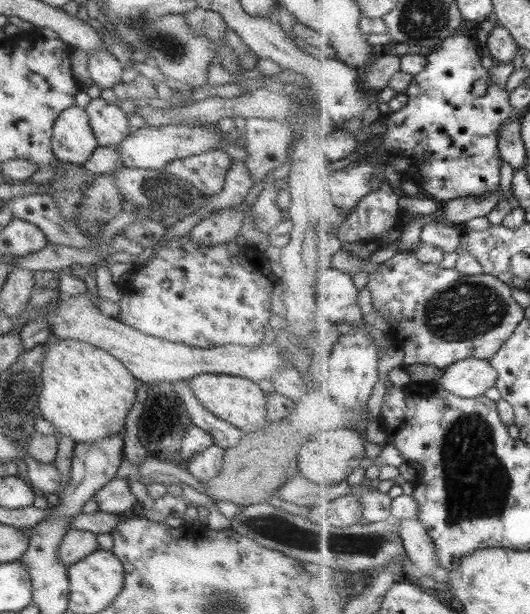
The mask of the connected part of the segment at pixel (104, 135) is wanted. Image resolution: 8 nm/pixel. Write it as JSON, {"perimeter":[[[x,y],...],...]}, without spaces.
{"perimeter":[[[102,97],[91,99],[85,112],[89,115],[91,130],[99,146],[119,144],[132,131],[133,127],[128,124],[128,115],[117,102],[107,102]]]}

